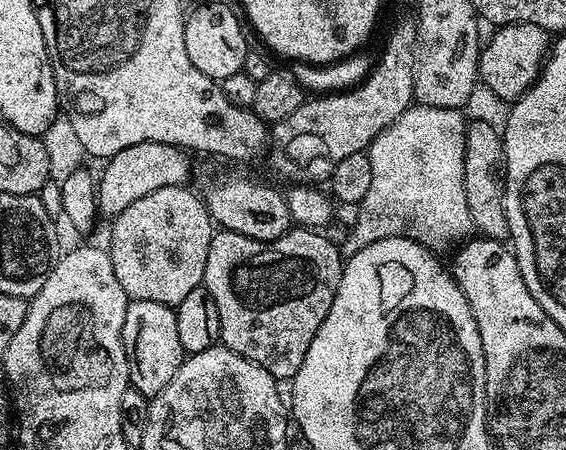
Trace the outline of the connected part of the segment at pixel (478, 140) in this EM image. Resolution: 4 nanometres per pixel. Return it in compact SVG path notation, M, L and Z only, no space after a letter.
M470 119L465 126L465 161L463 162L463 186L467 189L467 206L471 210L474 229L484 239L509 240L509 223L505 209L505 149L503 136L489 120Z

